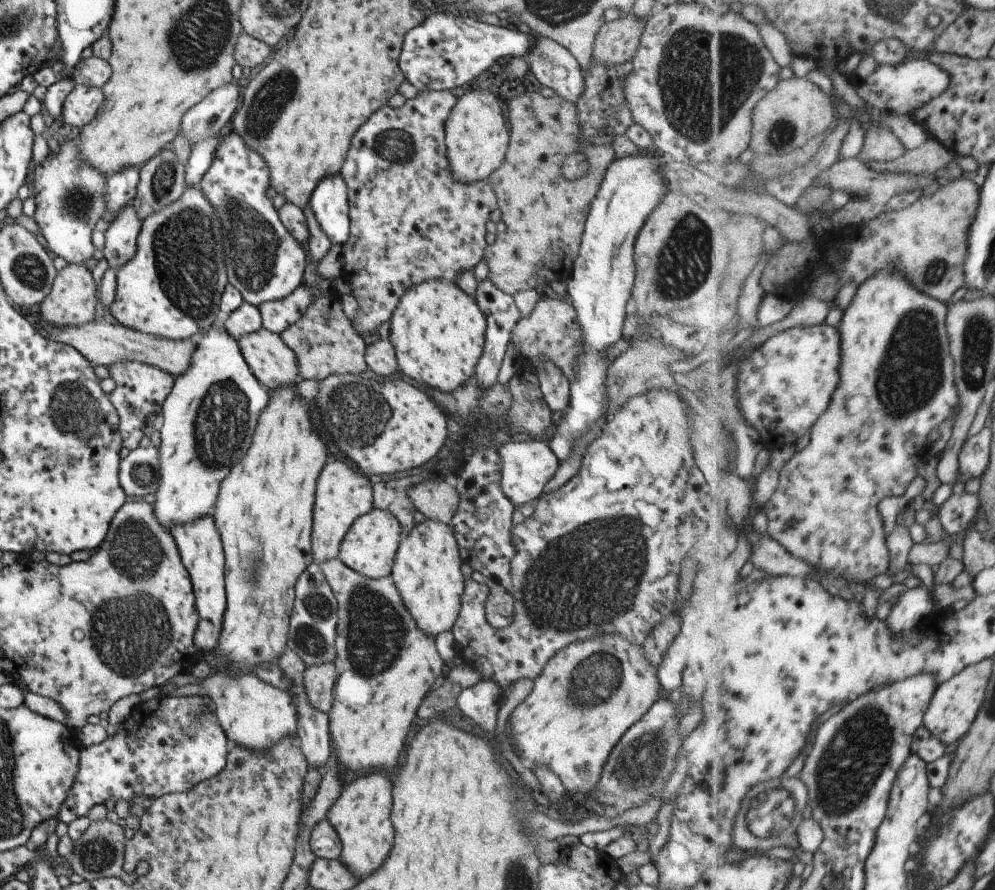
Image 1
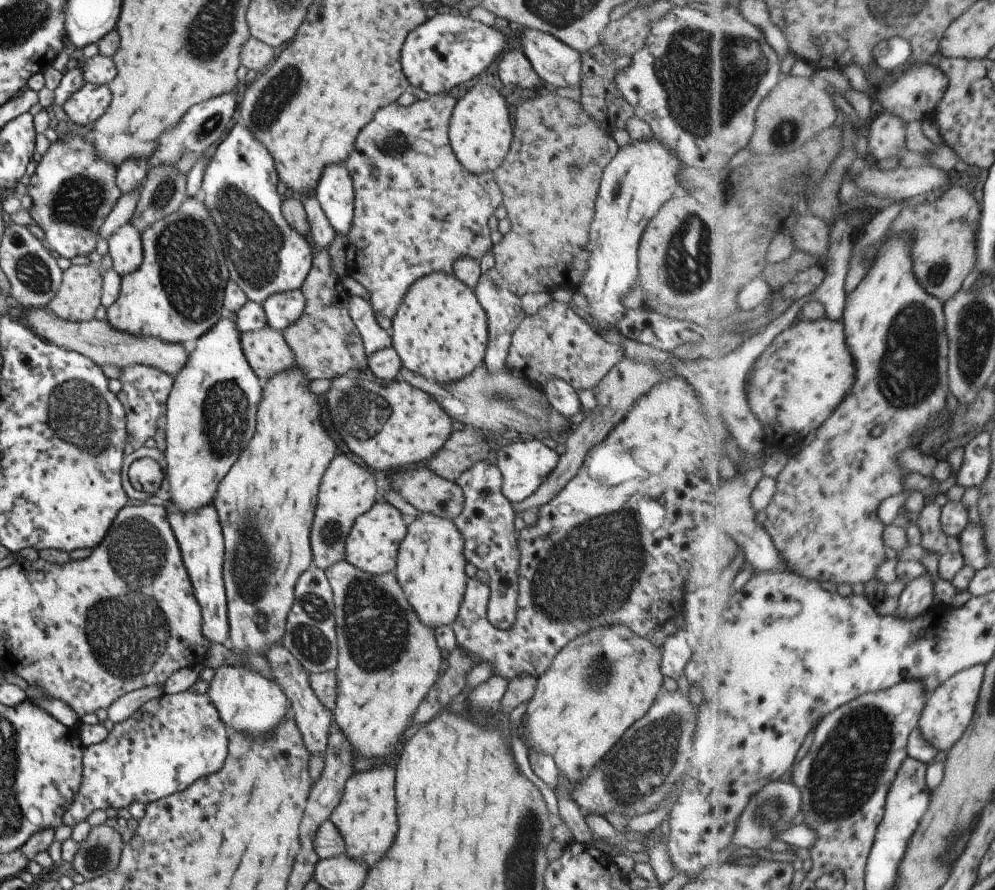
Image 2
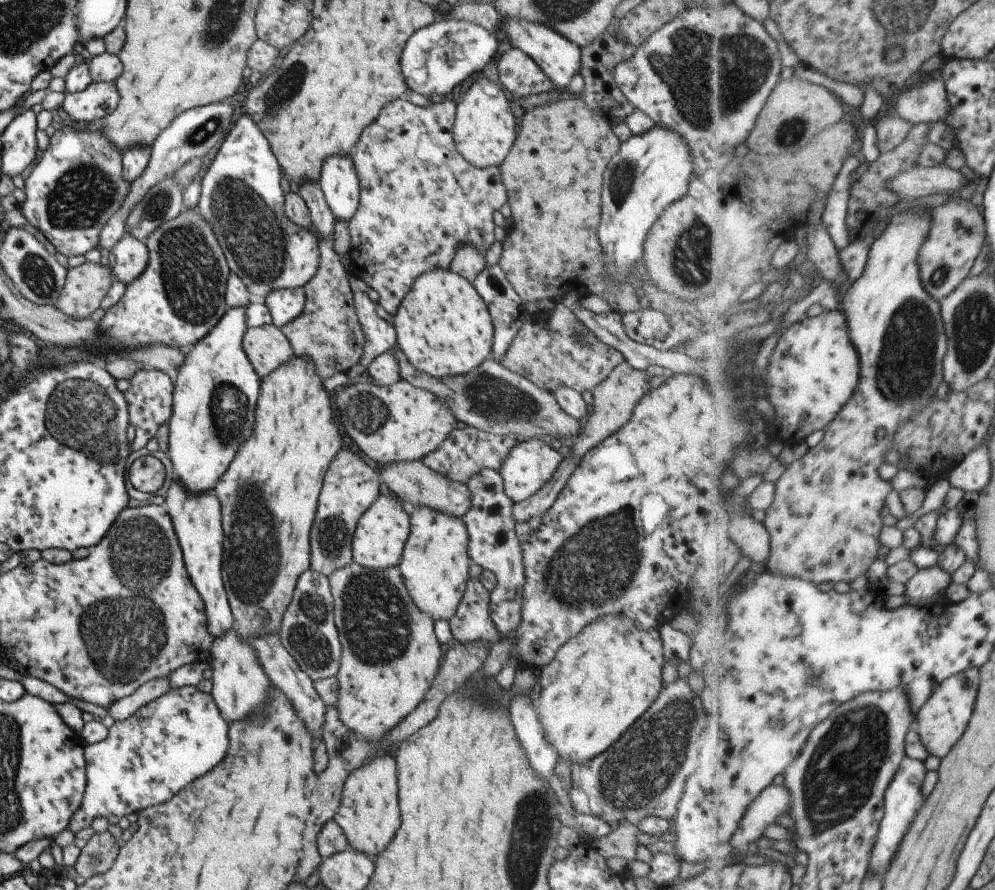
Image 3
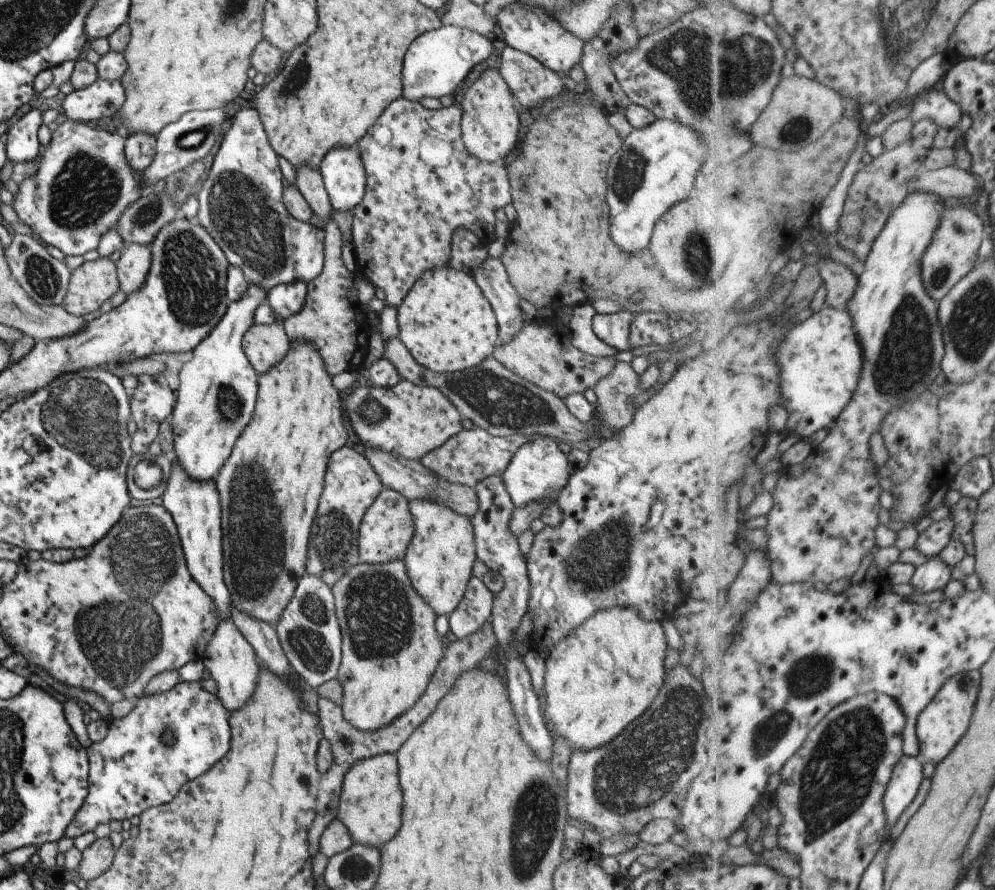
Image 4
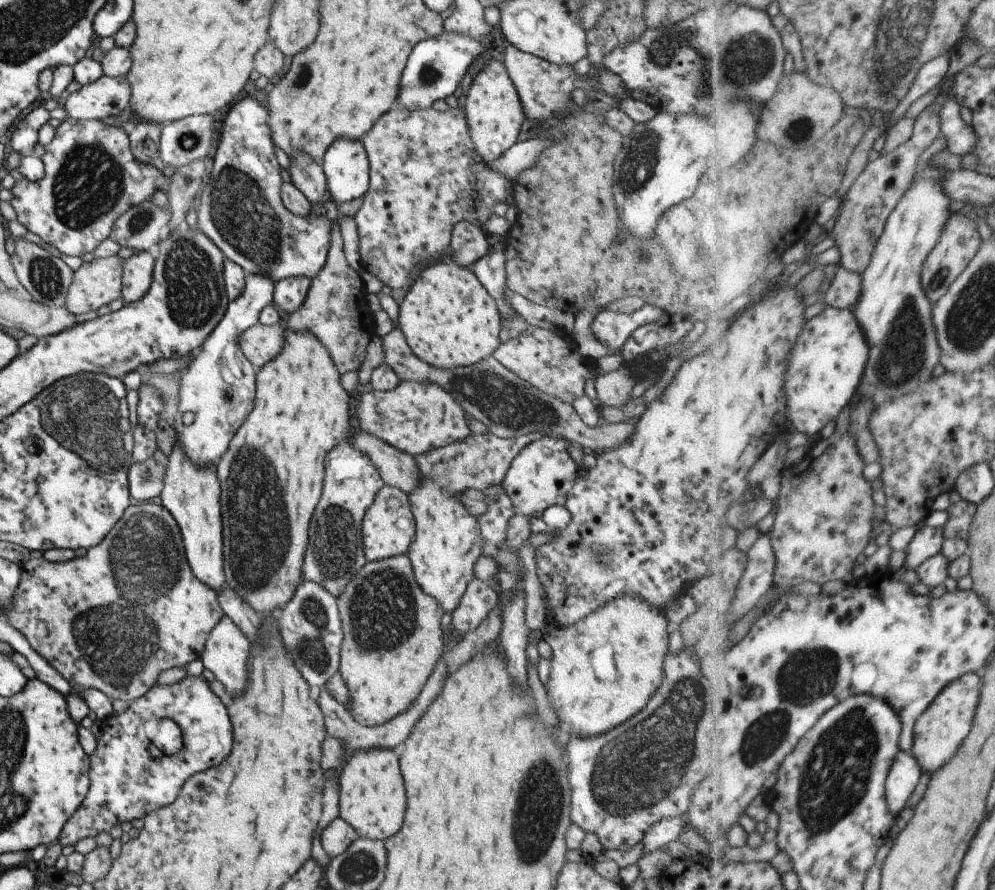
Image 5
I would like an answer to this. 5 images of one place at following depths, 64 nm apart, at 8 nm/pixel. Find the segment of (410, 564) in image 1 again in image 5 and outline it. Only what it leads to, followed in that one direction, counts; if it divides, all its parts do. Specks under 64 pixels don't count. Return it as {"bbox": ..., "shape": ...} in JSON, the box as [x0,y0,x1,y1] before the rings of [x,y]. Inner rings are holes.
{"bbox":[407,432,544,612],"shape":[[[544,432],[512,438],[472,433],[454,444],[414,456],[422,478],[418,488],[408,494],[416,524],[414,542],[407,552],[408,560],[422,592],[434,598],[444,612],[452,612],[458,606],[466,587],[475,579],[474,565],[482,556],[484,544],[478,518],[472,516],[460,500],[462,492],[468,489],[483,491],[500,485],[516,455],[527,444],[544,436]]]}

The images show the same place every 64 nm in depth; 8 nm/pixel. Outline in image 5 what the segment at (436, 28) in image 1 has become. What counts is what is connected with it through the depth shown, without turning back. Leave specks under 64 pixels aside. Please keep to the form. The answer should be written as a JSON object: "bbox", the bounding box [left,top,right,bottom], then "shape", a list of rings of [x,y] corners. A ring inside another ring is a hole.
{"bbox":[396,31,484,110],"shape":[[[444,31],[440,36],[418,42],[412,48],[403,70],[396,104],[402,104],[408,110],[428,110],[432,109],[434,102],[445,100],[452,94],[459,94],[459,84],[470,64],[476,56],[484,52],[484,46],[479,39],[470,38],[460,32]]]}

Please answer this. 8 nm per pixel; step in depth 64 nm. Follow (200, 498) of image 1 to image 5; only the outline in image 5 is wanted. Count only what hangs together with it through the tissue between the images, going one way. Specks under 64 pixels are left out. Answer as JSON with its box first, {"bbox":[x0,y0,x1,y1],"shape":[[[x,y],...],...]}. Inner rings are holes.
{"bbox":[172,274,276,468],"shape":[[[264,274],[246,275],[242,294],[229,300],[218,326],[199,348],[200,352],[180,372],[180,402],[172,425],[184,454],[196,466],[212,468],[218,464],[234,434],[254,408],[257,369],[242,354],[238,338],[244,330],[259,322],[263,308],[272,305],[275,286],[276,282]]]}

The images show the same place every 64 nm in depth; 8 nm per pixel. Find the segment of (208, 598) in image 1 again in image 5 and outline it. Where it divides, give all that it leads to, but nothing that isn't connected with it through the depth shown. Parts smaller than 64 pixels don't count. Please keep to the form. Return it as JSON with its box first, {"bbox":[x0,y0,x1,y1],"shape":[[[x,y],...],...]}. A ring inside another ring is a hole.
{"bbox":[159,440,226,595],"shape":[[[176,440],[168,456],[163,482],[164,487],[159,494],[161,505],[172,514],[181,530],[192,574],[218,595],[218,592],[224,590],[226,576],[223,558],[222,490],[216,474],[216,465],[212,468],[196,466],[194,462],[190,462],[180,442]]]}

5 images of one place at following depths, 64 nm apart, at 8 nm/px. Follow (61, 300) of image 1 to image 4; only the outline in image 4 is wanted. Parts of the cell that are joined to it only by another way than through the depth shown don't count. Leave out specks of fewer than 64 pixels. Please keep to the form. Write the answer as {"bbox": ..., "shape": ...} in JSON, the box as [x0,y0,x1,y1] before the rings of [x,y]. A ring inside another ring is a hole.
{"bbox":[61,257,120,317],"shape":[[[99,257],[84,261],[71,272],[66,296],[61,306],[76,317],[98,310],[120,290],[116,262]]]}

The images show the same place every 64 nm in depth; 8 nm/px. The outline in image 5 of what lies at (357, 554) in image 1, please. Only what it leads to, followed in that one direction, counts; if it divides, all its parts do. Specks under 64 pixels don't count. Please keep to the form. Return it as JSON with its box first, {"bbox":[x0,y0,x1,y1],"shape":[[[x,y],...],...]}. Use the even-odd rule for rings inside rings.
{"bbox":[361,485,416,561],"shape":[[[384,485],[376,495],[372,506],[368,507],[361,522],[361,536],[367,561],[380,561],[407,554],[414,535],[416,524],[410,508],[408,495],[400,488]]]}

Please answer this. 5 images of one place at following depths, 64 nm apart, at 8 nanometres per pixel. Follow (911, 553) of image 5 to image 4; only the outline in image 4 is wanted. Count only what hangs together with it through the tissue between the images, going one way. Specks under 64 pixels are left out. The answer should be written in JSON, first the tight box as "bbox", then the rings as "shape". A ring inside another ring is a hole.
{"bbox":[915,519,956,557],"shape":[[[945,519],[932,524],[926,532],[919,534],[915,544],[915,549],[924,556],[936,557],[942,554],[942,551],[952,542],[952,534],[956,530],[956,522]]]}

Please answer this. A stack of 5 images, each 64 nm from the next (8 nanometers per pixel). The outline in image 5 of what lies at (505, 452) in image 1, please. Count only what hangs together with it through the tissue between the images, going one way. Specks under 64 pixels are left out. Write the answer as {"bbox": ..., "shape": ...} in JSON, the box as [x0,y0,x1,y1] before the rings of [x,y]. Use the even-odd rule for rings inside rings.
{"bbox":[500,435,580,518],"shape":[[[545,435],[527,444],[512,460],[500,488],[510,498],[516,514],[542,518],[546,508],[554,504],[563,505],[566,502],[566,494],[574,486],[574,480],[578,478],[580,471],[568,452],[571,445],[564,438]]]}

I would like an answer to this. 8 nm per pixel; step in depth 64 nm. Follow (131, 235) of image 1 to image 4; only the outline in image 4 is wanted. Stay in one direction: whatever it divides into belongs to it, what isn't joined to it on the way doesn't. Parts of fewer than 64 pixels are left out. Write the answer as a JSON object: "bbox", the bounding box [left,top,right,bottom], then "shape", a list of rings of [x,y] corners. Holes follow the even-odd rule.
{"bbox":[116,244,152,296],"shape":[[[126,244],[120,251],[120,260],[116,261],[120,289],[130,296],[142,284],[146,284],[148,270],[152,266],[150,247],[140,244]]]}

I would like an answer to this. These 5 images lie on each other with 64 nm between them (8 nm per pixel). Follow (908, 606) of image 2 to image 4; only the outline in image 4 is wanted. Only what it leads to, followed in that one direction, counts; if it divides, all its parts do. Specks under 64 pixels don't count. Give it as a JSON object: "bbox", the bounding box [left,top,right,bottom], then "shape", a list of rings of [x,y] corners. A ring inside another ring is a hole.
{"bbox":[911,555,954,594],"shape":[[[939,555],[918,566],[911,583],[920,593],[926,594],[936,590],[946,590],[952,579],[954,579],[953,567]]]}

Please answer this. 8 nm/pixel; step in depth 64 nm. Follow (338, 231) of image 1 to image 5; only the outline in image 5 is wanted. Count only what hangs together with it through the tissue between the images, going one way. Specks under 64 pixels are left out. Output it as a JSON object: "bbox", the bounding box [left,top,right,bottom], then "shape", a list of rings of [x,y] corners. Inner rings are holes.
{"bbox":[322,138,370,202],"shape":[[[336,138],[322,159],[332,201],[352,202],[369,187],[370,164],[361,139]]]}

